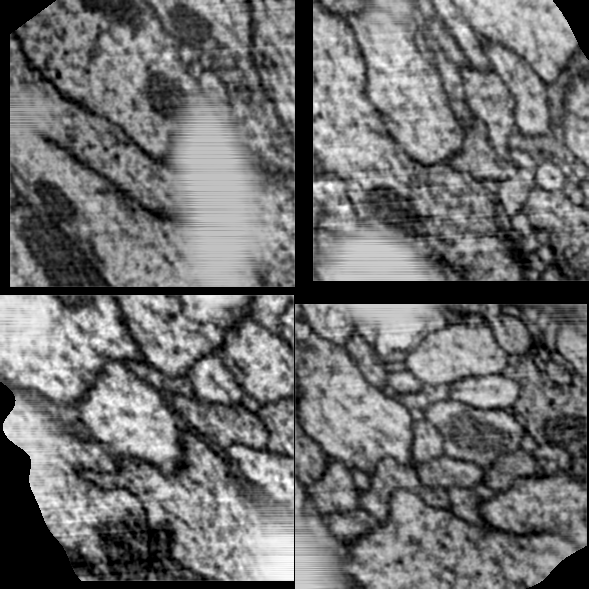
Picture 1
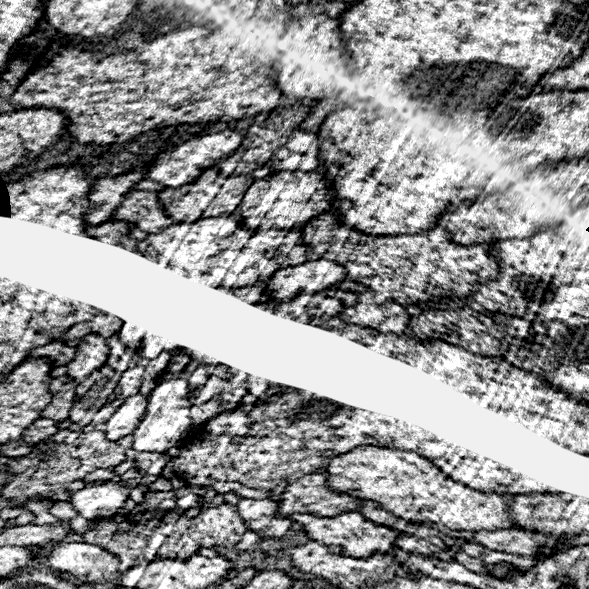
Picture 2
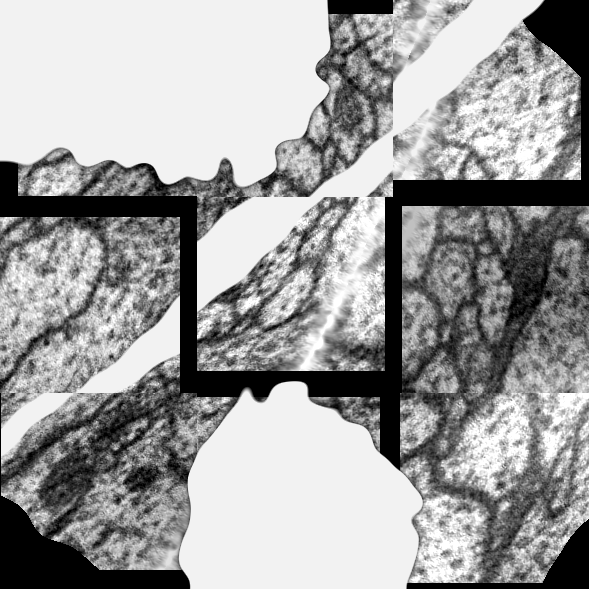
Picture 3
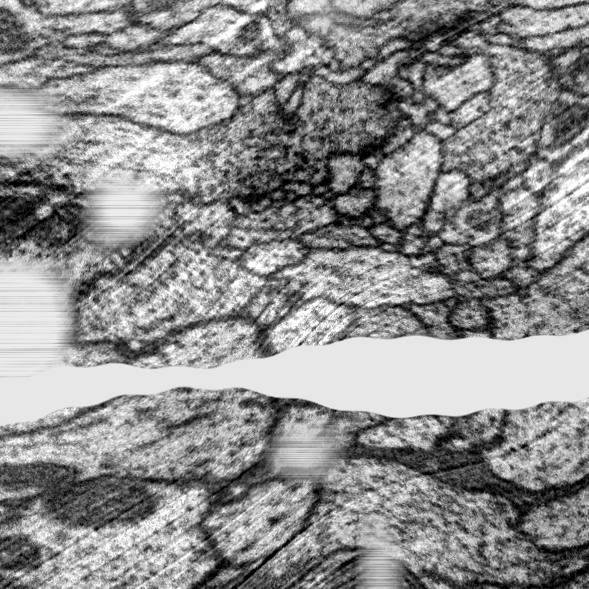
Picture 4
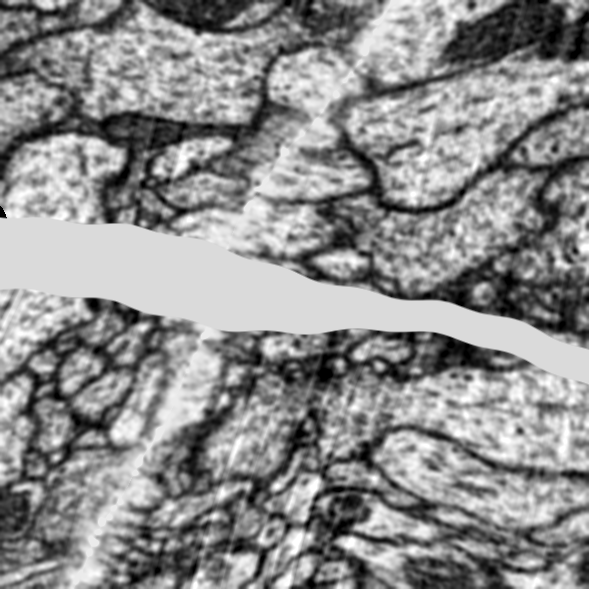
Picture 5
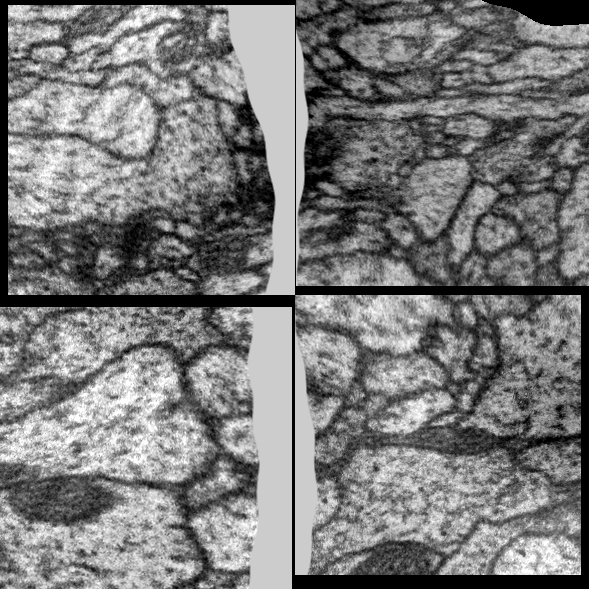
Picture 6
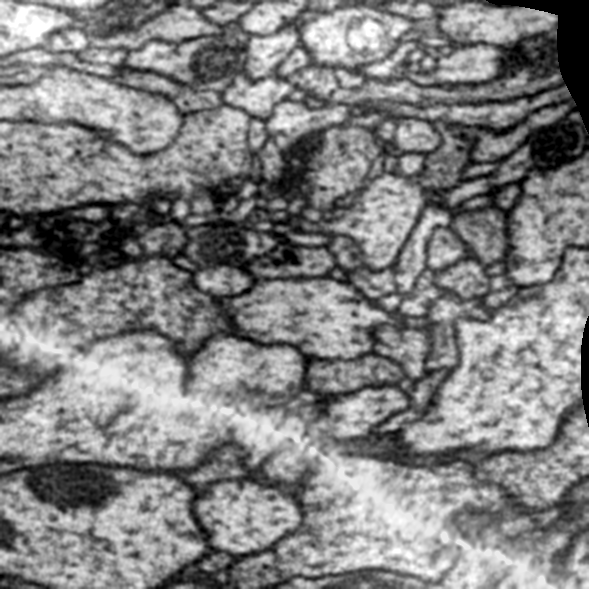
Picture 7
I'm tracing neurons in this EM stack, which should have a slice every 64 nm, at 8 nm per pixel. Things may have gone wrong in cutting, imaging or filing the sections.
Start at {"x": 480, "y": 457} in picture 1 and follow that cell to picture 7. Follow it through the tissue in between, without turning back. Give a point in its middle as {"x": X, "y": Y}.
{"x": 445, "y": 249}

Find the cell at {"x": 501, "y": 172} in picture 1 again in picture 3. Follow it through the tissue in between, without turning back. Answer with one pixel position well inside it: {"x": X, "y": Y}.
{"x": 125, "y": 182}

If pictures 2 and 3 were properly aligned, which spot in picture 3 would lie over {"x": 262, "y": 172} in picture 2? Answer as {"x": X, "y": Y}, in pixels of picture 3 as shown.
{"x": 449, "y": 326}

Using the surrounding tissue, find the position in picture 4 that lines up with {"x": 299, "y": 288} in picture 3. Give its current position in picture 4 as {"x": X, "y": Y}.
{"x": 295, "y": 254}

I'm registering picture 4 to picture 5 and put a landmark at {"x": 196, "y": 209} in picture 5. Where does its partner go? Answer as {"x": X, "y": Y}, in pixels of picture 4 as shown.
{"x": 382, "y": 306}

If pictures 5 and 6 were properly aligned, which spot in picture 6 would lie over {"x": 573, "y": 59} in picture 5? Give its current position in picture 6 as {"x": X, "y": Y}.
{"x": 18, "y": 459}

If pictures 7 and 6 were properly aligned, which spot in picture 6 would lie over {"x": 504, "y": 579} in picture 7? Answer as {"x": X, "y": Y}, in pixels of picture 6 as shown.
{"x": 512, "y": 547}

